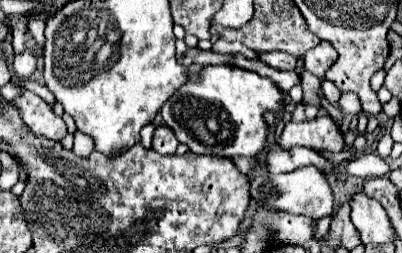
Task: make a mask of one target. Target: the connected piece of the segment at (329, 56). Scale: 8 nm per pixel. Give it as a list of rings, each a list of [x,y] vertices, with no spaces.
[[[322,42],[308,52],[306,70],[310,74],[316,74],[318,78],[324,78],[326,70],[334,64],[334,60],[336,60],[336,50],[328,42]]]

